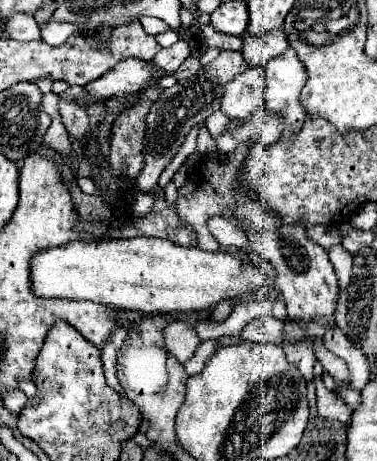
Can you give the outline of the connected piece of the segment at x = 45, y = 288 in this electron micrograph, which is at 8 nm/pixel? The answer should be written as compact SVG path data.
M119 238L119 240L99 240L81 242L73 240L63 246L49 248L35 254L31 260L31 282L33 292L43 298L67 298L67 300L91 300L113 308L139 310L139 312L187 312L205 310L215 306L223 298L243 296L249 290L259 290L269 284L267 276L251 264L241 262L229 252L203 252L199 248L183 248L161 238Z

